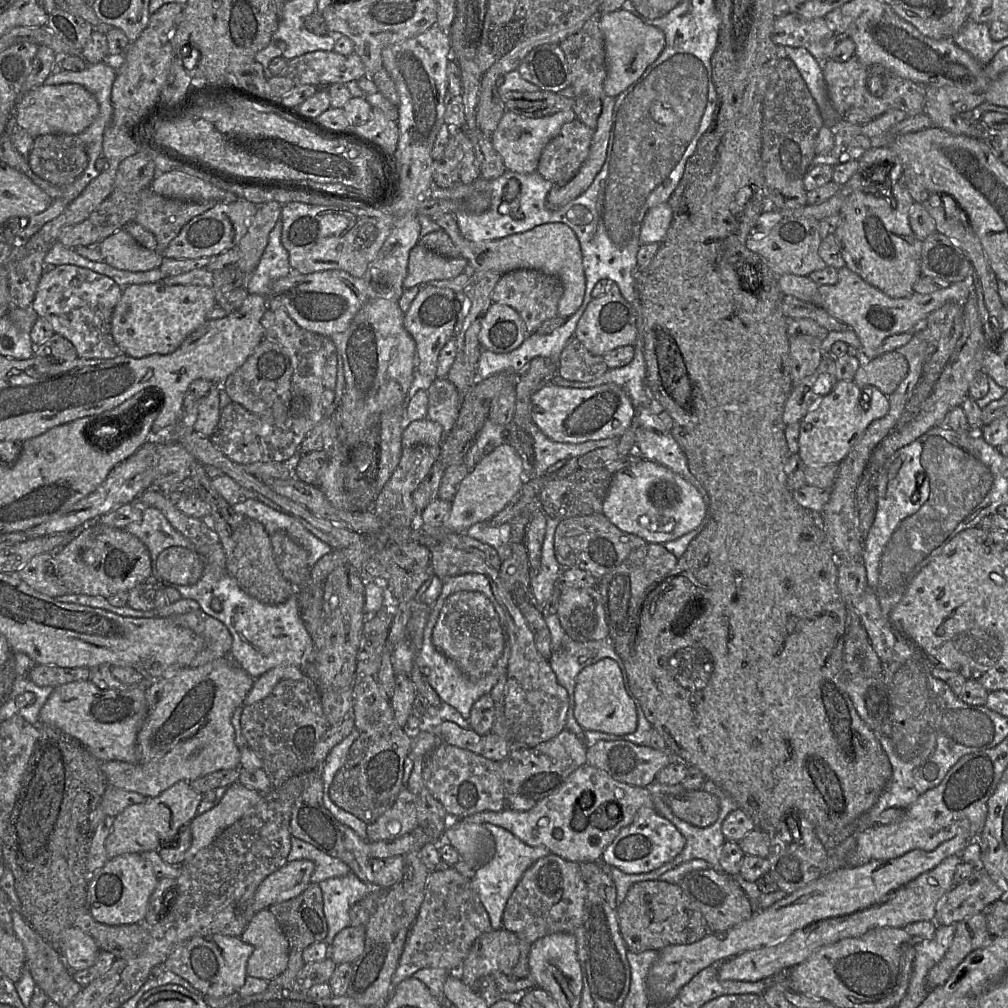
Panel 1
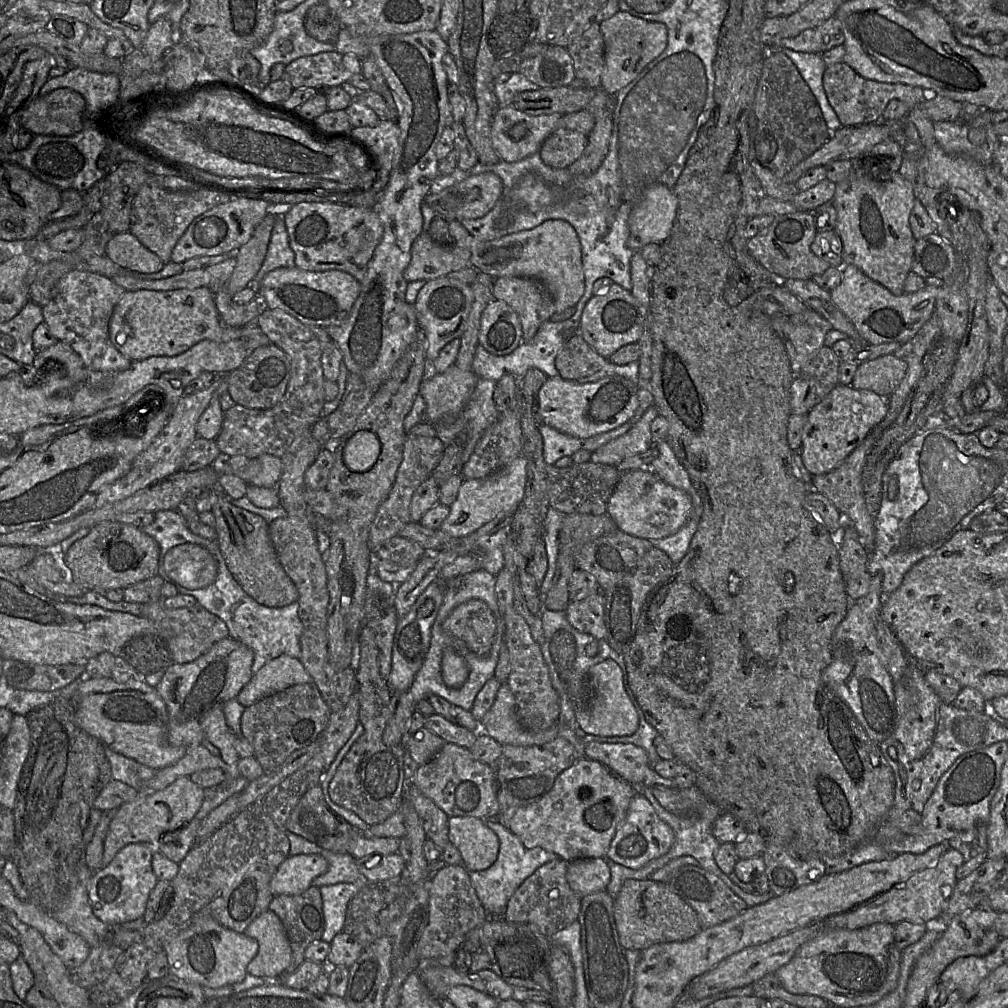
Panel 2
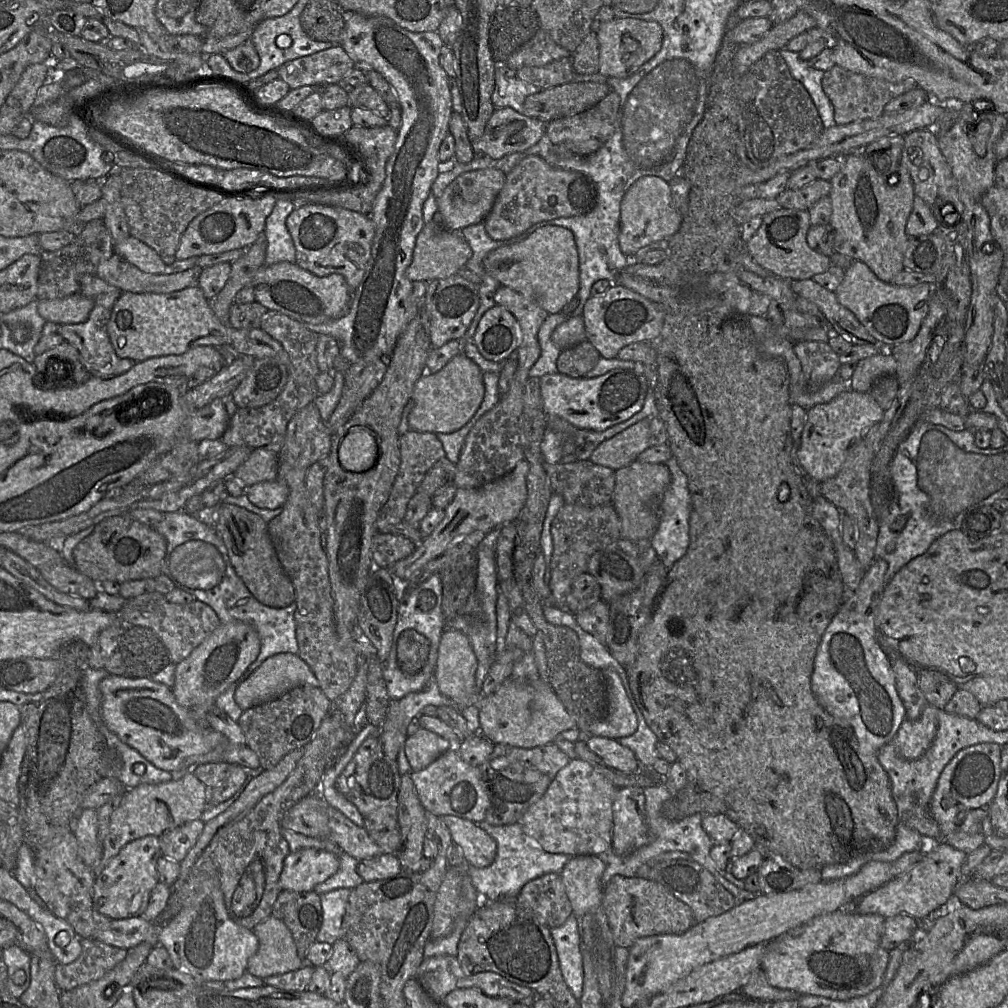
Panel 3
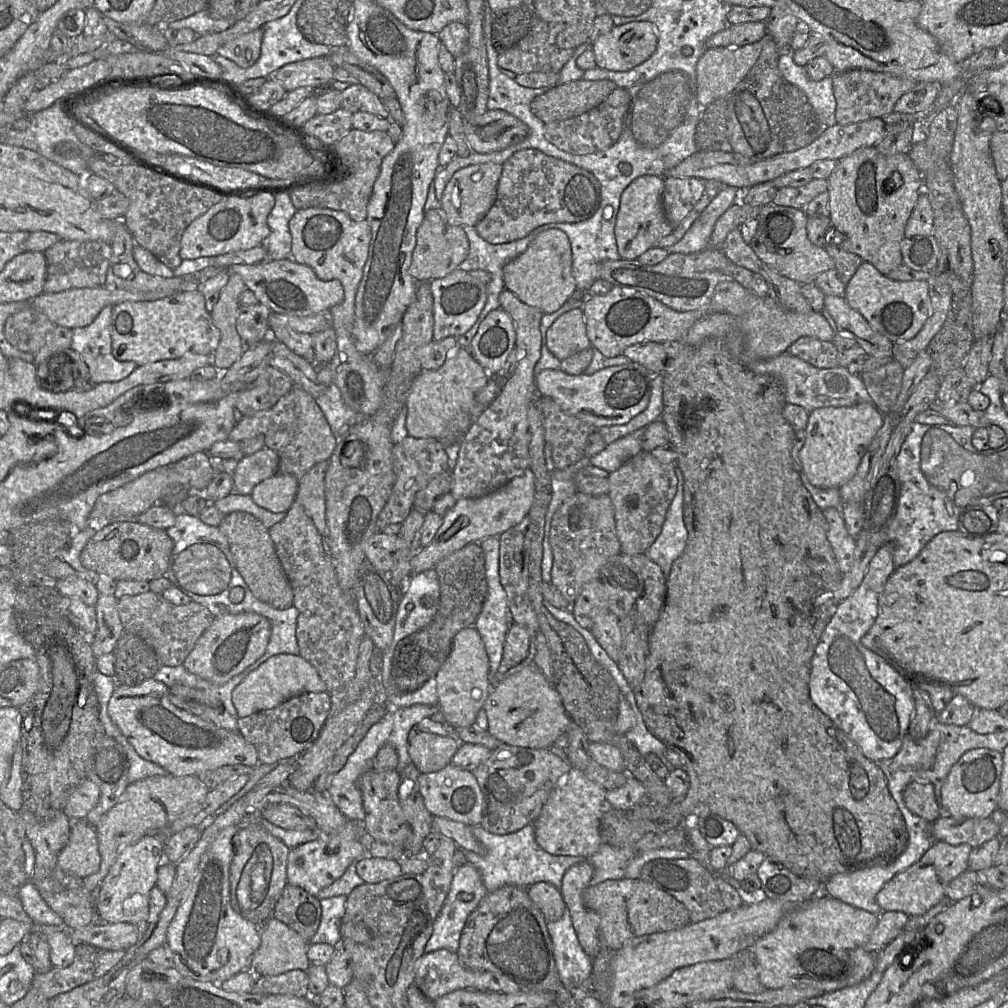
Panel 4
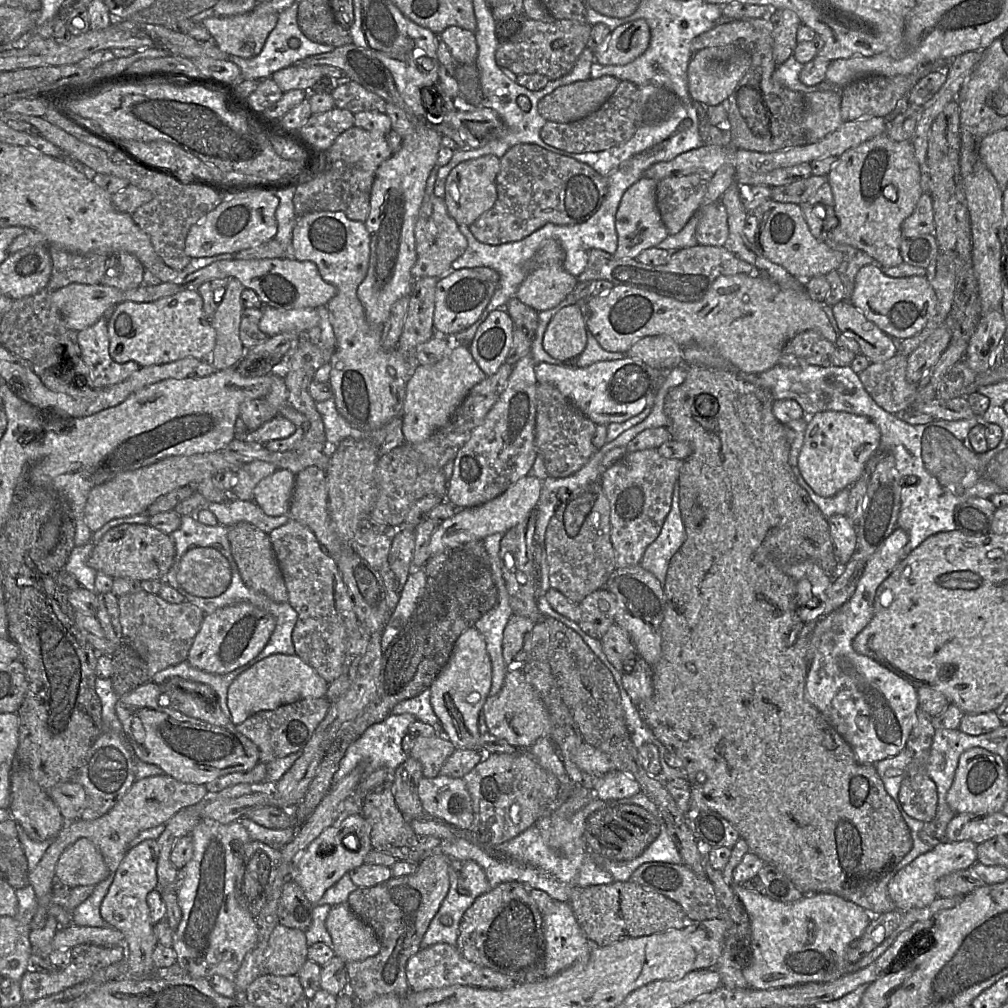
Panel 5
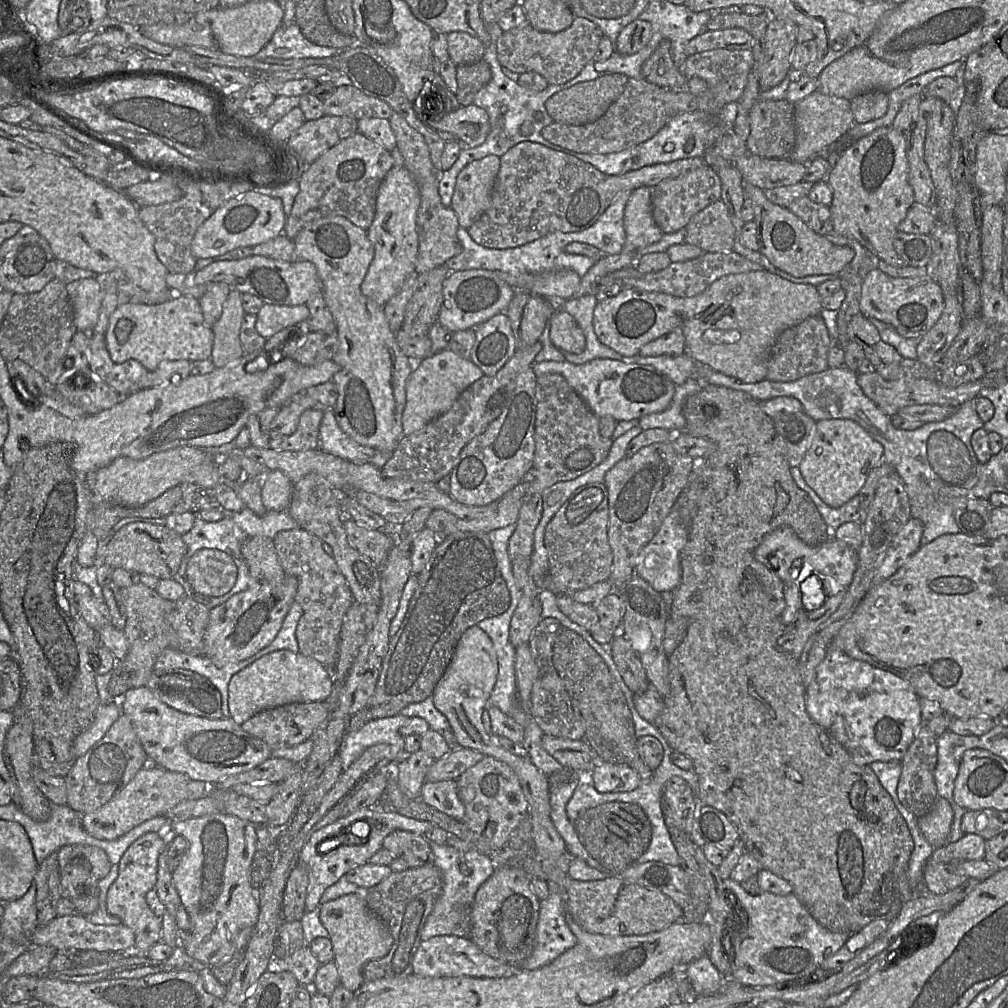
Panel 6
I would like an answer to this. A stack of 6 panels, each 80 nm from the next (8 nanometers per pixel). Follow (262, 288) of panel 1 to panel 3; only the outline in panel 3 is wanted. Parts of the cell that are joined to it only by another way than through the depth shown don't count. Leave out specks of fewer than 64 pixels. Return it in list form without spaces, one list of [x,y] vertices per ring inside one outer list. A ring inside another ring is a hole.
[[[278,199],[266,219],[264,234],[267,247],[264,266],[287,261],[296,263],[296,248],[287,228],[286,220],[290,213],[300,205],[291,200]]]

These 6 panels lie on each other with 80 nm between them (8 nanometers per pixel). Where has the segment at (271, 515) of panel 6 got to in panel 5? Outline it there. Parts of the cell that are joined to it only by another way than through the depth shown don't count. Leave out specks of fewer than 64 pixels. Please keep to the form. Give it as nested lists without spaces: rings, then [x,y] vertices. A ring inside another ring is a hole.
[[[230,498],[222,503],[209,503],[208,509],[214,513],[220,525],[230,527],[239,522],[247,522],[267,534],[286,524],[291,518],[289,513],[269,516],[255,501],[243,501],[237,498]]]

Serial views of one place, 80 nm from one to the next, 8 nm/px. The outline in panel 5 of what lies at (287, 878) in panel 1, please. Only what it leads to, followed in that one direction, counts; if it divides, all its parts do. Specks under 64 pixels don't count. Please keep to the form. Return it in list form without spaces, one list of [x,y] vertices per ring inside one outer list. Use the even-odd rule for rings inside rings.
[[[363,814],[343,816],[338,822],[326,828],[301,853],[292,867],[291,879],[304,891],[308,900],[317,906],[324,893],[335,885],[346,873],[365,863],[365,858],[373,849],[370,839],[371,825]],[[350,834],[359,838],[359,850],[348,849],[343,840]]]

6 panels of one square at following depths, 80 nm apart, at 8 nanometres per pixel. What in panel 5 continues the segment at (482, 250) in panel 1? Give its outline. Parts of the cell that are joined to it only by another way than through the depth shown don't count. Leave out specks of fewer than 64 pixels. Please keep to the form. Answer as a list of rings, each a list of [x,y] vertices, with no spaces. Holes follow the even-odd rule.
[[[546,240],[536,254],[536,268],[520,284],[516,297],[538,312],[556,307],[577,285],[577,278],[564,267],[561,244]]]

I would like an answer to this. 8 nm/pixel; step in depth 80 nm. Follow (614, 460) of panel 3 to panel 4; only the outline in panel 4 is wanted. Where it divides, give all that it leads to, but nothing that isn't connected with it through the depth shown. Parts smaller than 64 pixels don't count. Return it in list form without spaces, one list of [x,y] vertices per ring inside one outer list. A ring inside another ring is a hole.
[[[644,428],[606,445],[606,447],[590,458],[590,463],[608,473],[619,469],[630,458],[642,452],[642,436]]]

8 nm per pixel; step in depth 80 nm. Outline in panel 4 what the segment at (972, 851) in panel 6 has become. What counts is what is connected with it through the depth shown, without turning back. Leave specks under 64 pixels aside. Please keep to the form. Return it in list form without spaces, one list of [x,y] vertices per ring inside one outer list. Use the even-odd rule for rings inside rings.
[[[935,841],[916,863],[898,873],[887,882],[876,896],[876,902],[886,911],[900,911],[906,915],[918,916],[926,913],[945,898],[946,886],[968,869],[968,859],[972,851],[968,844],[951,845]]]

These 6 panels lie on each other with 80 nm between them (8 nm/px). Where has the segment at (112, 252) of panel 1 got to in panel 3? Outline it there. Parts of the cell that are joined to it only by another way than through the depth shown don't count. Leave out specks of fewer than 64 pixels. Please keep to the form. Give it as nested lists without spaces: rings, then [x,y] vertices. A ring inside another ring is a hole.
[[[131,235],[114,244],[114,253],[145,273],[164,274],[166,264],[157,252]]]

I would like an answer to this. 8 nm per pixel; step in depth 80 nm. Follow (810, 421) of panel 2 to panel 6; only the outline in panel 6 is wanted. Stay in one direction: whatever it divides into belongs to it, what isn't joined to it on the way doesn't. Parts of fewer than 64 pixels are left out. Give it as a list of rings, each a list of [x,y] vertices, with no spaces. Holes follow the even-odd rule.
[[[825,419],[816,422],[810,445],[797,467],[815,493],[836,508],[856,496],[871,470],[882,462],[883,446],[858,423],[850,419]]]

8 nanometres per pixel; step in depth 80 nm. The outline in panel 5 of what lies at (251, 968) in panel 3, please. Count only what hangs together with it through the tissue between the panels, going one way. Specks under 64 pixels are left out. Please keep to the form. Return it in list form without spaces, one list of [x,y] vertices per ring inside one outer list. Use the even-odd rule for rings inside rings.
[[[278,924],[269,938],[264,973],[298,974],[306,960],[308,944],[305,931]]]

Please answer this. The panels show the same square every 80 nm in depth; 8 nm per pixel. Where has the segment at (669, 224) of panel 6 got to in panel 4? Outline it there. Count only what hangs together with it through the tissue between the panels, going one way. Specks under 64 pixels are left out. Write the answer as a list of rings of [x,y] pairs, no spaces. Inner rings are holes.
[[[664,178],[662,208],[669,223],[678,227],[701,200],[706,181],[700,178]]]

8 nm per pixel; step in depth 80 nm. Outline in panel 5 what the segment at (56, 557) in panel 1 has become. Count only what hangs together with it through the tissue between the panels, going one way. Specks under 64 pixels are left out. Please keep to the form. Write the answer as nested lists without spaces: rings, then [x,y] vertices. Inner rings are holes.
[[[122,524],[108,530],[94,545],[87,560],[88,566],[113,578],[131,578],[139,581],[165,581],[175,558],[172,537],[149,524]]]

